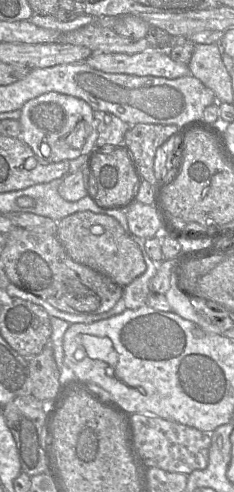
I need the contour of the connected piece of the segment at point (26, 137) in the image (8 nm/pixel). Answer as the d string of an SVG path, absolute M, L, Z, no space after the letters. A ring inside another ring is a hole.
M48 92L27 101L20 111L20 139L44 162L70 161L97 149L97 120L92 107L82 99Z

